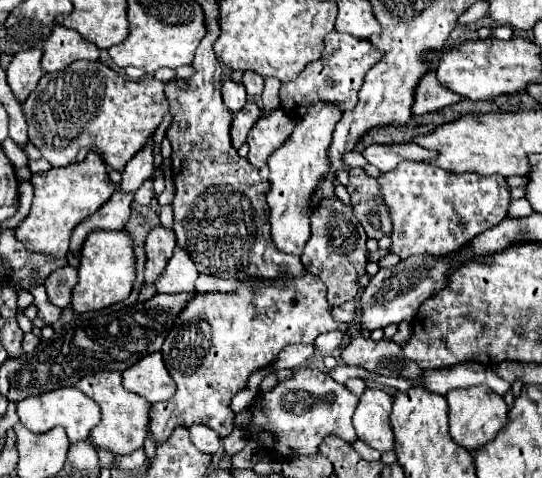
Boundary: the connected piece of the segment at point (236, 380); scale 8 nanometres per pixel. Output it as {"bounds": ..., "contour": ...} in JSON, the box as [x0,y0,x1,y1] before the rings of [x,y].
{"bounds":[149,274,349,444],"contour":[[[303,274],[297,278],[285,278],[285,276],[277,276],[277,278],[285,282],[283,288],[275,286],[273,280],[263,280],[263,284],[259,284],[257,290],[251,290],[255,278],[243,278],[237,292],[197,294],[181,310],[181,316],[177,316],[177,324],[173,324],[161,348],[165,366],[173,376],[173,380],[177,382],[177,392],[173,394],[173,398],[151,406],[149,430],[153,432],[155,444],[165,442],[175,426],[191,428],[195,424],[205,424],[213,428],[221,438],[229,436],[229,432],[233,432],[233,418],[235,418],[235,414],[229,408],[229,402],[237,392],[247,388],[247,380],[251,372],[271,366],[277,354],[289,344],[313,344],[313,340],[323,332],[339,330],[345,334],[349,330],[345,322],[337,322],[331,316],[331,304],[327,302],[327,288],[317,276]]]}

